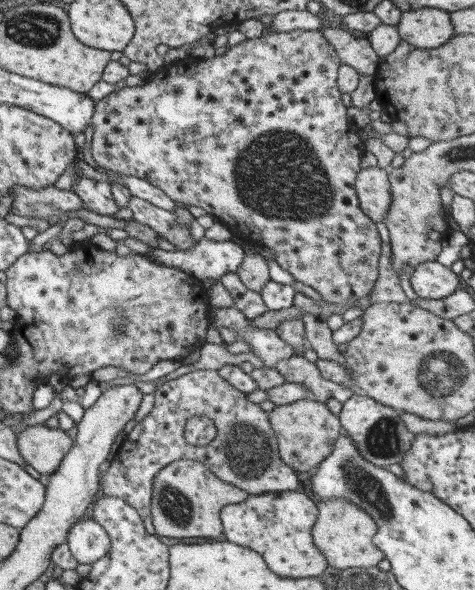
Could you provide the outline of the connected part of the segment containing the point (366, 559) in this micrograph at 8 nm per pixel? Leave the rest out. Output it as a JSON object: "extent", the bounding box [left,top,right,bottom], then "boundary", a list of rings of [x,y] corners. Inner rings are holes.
{"extent":[311,499,384,571],"boundary":[[[320,499],[316,507],[319,511],[311,529],[311,539],[329,567],[343,571],[349,568],[372,568],[384,558],[383,553],[371,543],[371,536],[377,532],[375,521],[349,499]]]}

